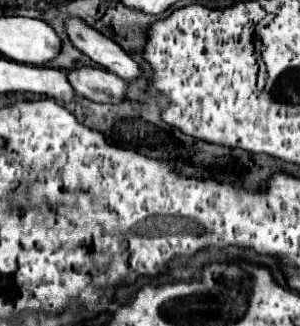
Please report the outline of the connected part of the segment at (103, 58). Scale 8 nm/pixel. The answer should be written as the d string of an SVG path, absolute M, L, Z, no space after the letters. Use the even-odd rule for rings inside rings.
M67 17L65 19L65 33L67 33L69 41L81 53L85 53L97 65L119 75L121 79L129 81L129 79L135 79L141 75L137 63L115 41L101 35L97 29L89 27L83 19Z

